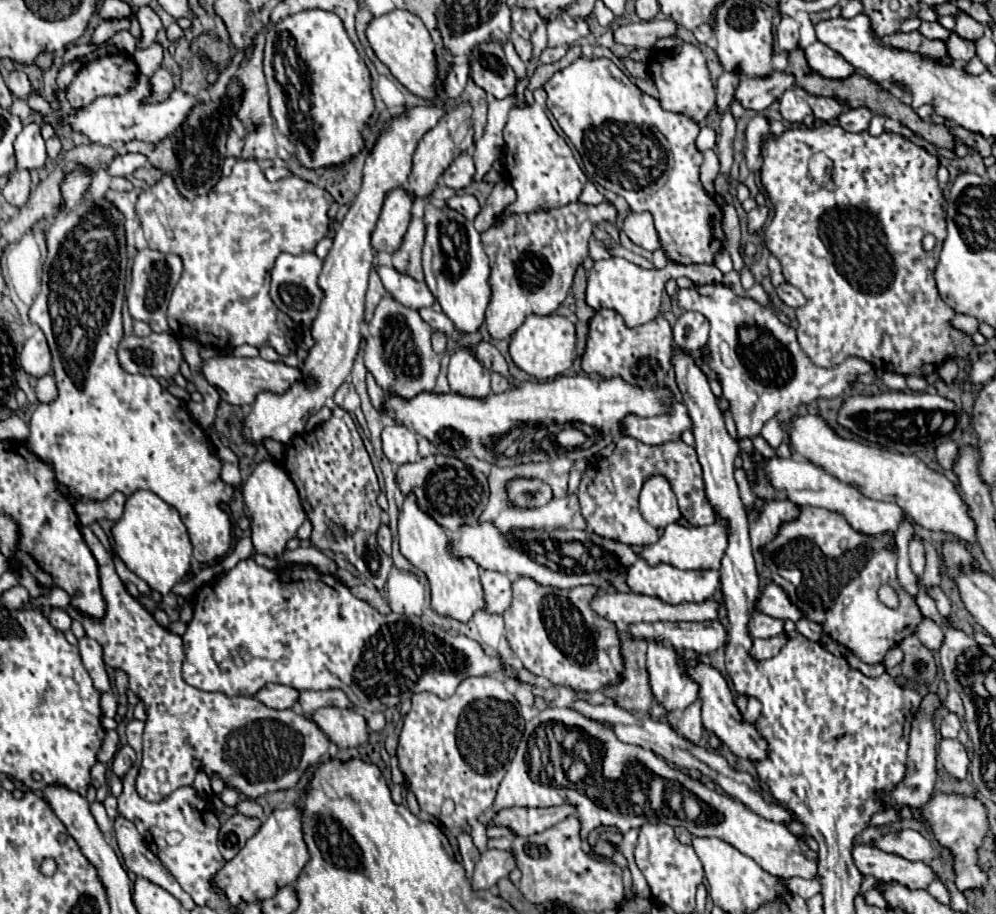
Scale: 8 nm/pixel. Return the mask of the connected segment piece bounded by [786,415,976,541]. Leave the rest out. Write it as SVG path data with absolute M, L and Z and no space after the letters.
M804 415L786 423L790 445L810 463L826 469L844 483L858 487L866 497L876 501L898 503L906 517L930 531L946 531L964 541L976 541L976 525L968 513L958 487L940 471L930 469L916 455L902 455L893 449L838 437L822 417Z

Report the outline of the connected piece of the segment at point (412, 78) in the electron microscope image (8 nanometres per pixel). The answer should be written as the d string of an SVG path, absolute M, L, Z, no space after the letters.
M394 9L386 15L374 17L366 27L366 39L368 39L370 47L374 49L376 57L390 69L390 73L406 89L410 89L414 95L420 95L426 99L432 99L436 95L434 81L436 81L438 73L436 73L436 61L434 61L434 43L418 15L414 15L406 9Z

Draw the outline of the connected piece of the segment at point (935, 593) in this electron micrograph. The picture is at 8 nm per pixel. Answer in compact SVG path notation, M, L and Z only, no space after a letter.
M934 587L934 589L930 589L928 593L934 597L940 615L942 615L942 617L950 617L950 601L948 601L948 597L942 593L942 589L940 589L940 587Z

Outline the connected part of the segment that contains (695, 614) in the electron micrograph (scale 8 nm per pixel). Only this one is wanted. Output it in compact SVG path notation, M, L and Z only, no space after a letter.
M610 593L610 595L598 595L592 601L592 609L612 621L612 623L654 623L654 621L706 621L706 619L718 619L718 607L720 603L714 599L706 599L698 605L694 603L682 603L682 605L666 605L664 601L658 601L658 597L646 597L642 593Z

